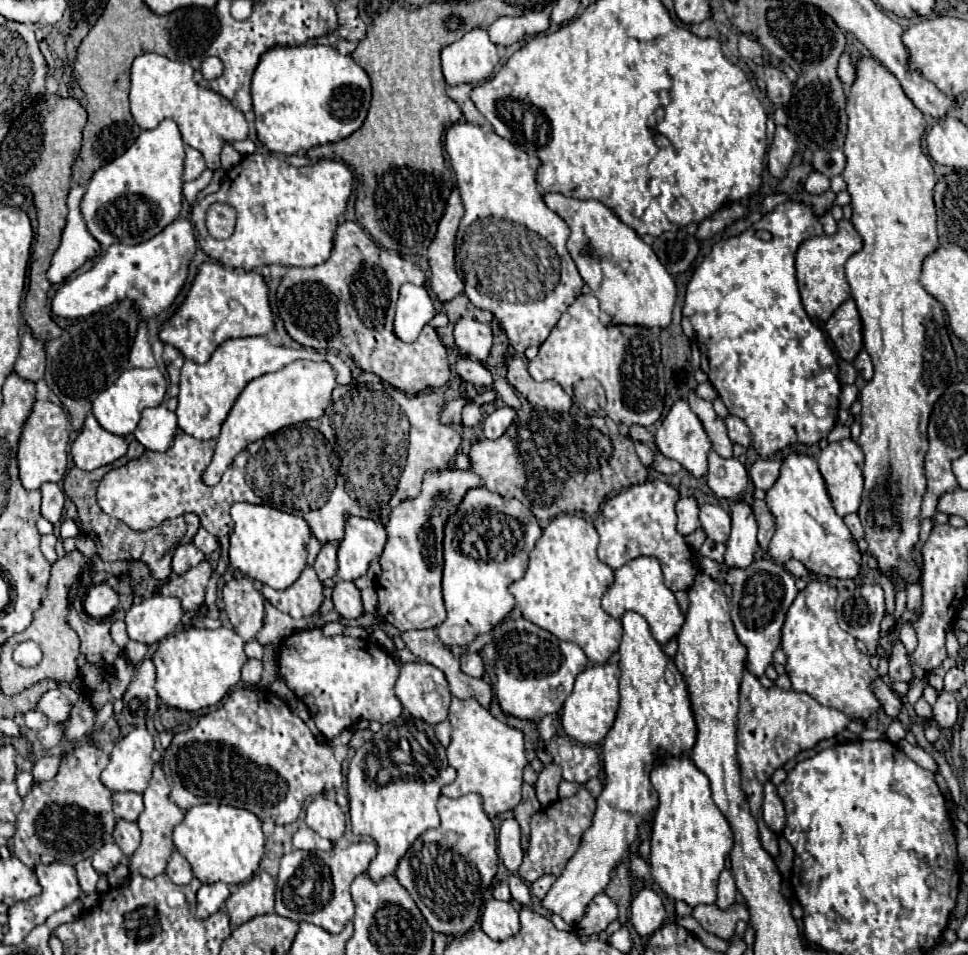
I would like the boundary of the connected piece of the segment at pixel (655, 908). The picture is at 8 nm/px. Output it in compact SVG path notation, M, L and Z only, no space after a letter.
M643 886L631 902L631 924L639 936L651 936L661 924L665 924L667 912L659 892L649 886Z

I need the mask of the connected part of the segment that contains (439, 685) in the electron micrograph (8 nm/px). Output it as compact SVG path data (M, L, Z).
M405 662L401 664L401 674L395 682L395 696L401 700L403 708L409 710L411 716L417 716L429 724L439 724L447 720L447 710L451 704L451 692L447 686L445 674L427 662Z

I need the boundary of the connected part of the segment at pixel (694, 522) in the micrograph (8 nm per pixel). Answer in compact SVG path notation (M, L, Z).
M681 498L677 502L677 532L687 536L691 532L695 532L699 528L699 520L697 520L697 508L699 504L693 498Z

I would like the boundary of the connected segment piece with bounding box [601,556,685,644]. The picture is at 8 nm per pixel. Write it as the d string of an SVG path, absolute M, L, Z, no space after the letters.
M653 556L633 558L627 564L623 564L621 568L617 568L613 584L607 588L607 592L601 598L601 606L607 614L611 614L615 618L621 618L627 610L639 612L649 622L649 628L659 644L665 644L669 638L677 636L677 632L681 628L681 620L685 620L685 616L681 614L681 610L677 606L673 592L663 584L661 566L659 566L657 558L653 558Z

